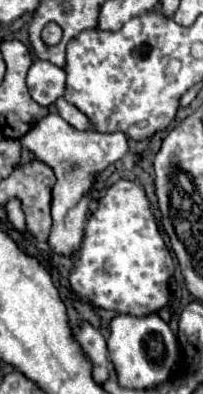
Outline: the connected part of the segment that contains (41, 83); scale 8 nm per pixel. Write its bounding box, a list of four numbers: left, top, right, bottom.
[27,60,65,106]

